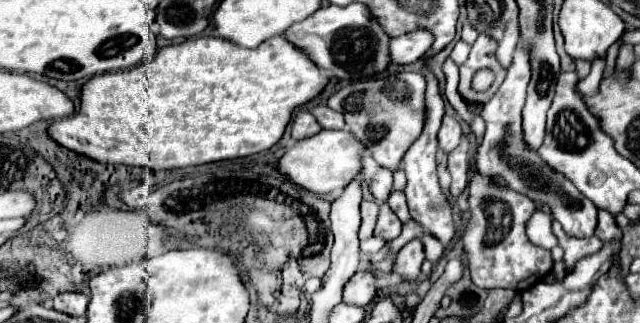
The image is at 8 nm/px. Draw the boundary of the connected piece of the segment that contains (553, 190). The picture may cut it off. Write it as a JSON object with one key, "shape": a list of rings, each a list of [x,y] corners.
{"shape":[[[520,41],[516,45],[516,55],[512,59],[512,65],[508,67],[508,75],[506,81],[500,85],[498,93],[482,107],[482,119],[486,121],[486,135],[484,141],[476,153],[478,159],[478,173],[480,175],[500,175],[506,179],[508,187],[512,191],[518,191],[526,197],[530,197],[534,203],[538,205],[548,205],[554,219],[562,223],[562,229],[570,235],[570,237],[592,237],[594,229],[596,229],[596,215],[598,215],[598,207],[586,199],[584,195],[580,195],[580,191],[576,187],[572,187],[572,183],[548,169],[542,159],[538,157],[536,151],[530,151],[526,147],[526,143],[522,141],[522,107],[526,101],[526,87],[530,83],[532,77],[532,67],[528,63],[528,51],[530,51],[530,43]]]}

